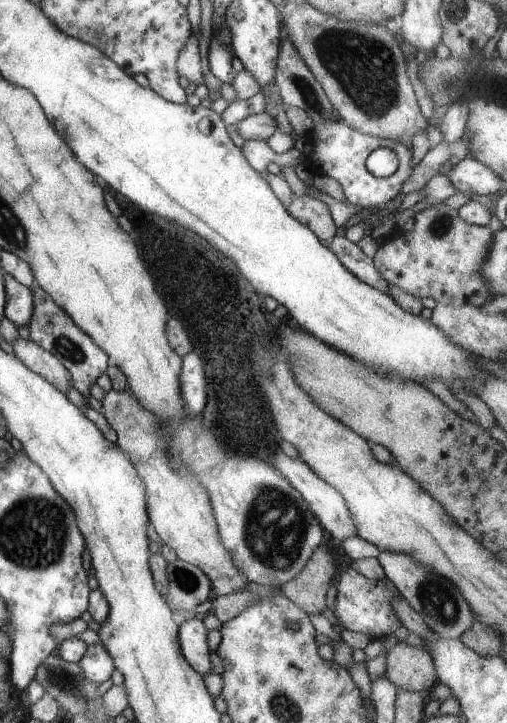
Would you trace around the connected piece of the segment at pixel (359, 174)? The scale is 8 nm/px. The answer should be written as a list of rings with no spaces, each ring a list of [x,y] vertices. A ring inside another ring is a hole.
[[[321,121],[313,127],[310,134],[305,135],[311,144],[311,153],[304,156],[303,162],[308,163],[314,175],[326,175],[334,178],[342,187],[346,201],[357,207],[368,208],[386,204],[401,192],[402,184],[412,174],[410,150],[400,141],[379,139],[354,130],[344,122]],[[379,148],[389,148],[399,158],[398,170],[389,177],[378,178],[366,168],[367,156]]]

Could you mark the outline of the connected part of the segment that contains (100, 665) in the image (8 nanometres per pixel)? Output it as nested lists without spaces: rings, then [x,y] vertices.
[[[102,643],[87,645],[86,652],[78,663],[86,678],[95,682],[97,686],[108,680],[115,669],[110,653]]]

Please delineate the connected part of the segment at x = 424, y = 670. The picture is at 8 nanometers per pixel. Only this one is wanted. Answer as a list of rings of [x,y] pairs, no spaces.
[[[400,641],[396,647],[390,650],[386,657],[387,669],[384,676],[396,685],[397,689],[428,692],[438,684],[437,672],[434,666],[433,656],[428,648],[411,647]]]

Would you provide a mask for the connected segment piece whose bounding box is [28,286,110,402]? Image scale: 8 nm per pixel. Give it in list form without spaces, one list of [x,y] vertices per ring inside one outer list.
[[[34,286],[32,288],[34,295],[34,310],[30,319],[30,340],[41,346],[45,351],[53,354],[69,372],[71,386],[74,387],[80,394],[85,396],[85,401],[90,397],[90,387],[96,383],[96,379],[106,372],[110,366],[107,352],[104,352],[81,328],[78,328],[73,320],[60,308],[42,289]]]

